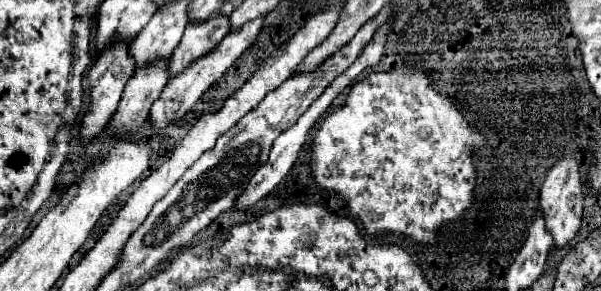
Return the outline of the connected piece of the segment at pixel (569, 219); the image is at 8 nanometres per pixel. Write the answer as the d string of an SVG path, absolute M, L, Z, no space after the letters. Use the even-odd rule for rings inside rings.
M565 157L563 161L557 161L549 169L541 185L539 203L545 213L547 229L553 233L555 247L567 245L577 235L581 227L581 213L583 213L583 187L581 187L581 177L579 177L579 163L573 157Z

